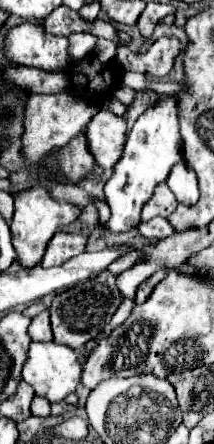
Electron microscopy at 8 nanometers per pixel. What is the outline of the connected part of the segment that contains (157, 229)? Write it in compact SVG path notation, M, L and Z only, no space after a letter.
M152 218L148 222L140 222L138 232L142 232L144 238L156 242L156 240L170 236L174 232L174 228L170 228L170 222L166 218Z

